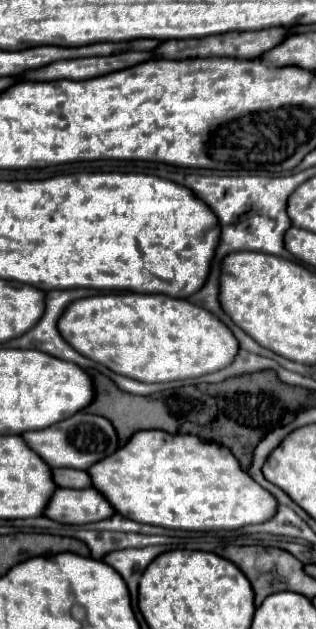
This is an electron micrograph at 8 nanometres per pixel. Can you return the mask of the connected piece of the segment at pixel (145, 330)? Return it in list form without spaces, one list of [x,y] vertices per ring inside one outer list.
[[[110,293],[94,295],[74,301],[58,321],[62,337],[80,353],[92,361],[112,369],[114,373],[132,377],[144,383],[168,383],[194,379],[208,373],[216,373],[228,367],[238,355],[238,339],[234,333],[208,309],[198,307],[186,299],[174,299],[168,295],[142,295],[142,293]]]

